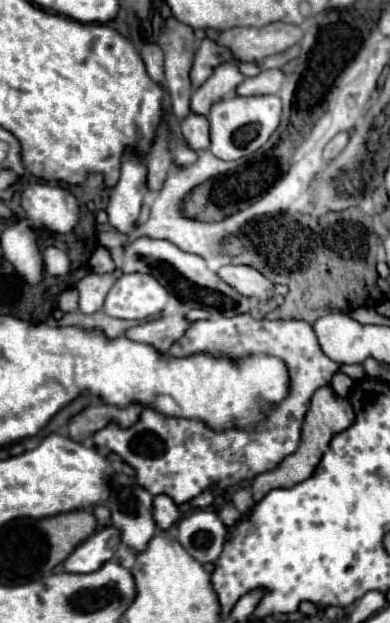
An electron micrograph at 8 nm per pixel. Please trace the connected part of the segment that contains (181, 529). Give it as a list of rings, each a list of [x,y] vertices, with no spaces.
[[[198,510],[178,522],[178,542],[198,562],[216,562],[226,540],[226,526],[214,510]]]

